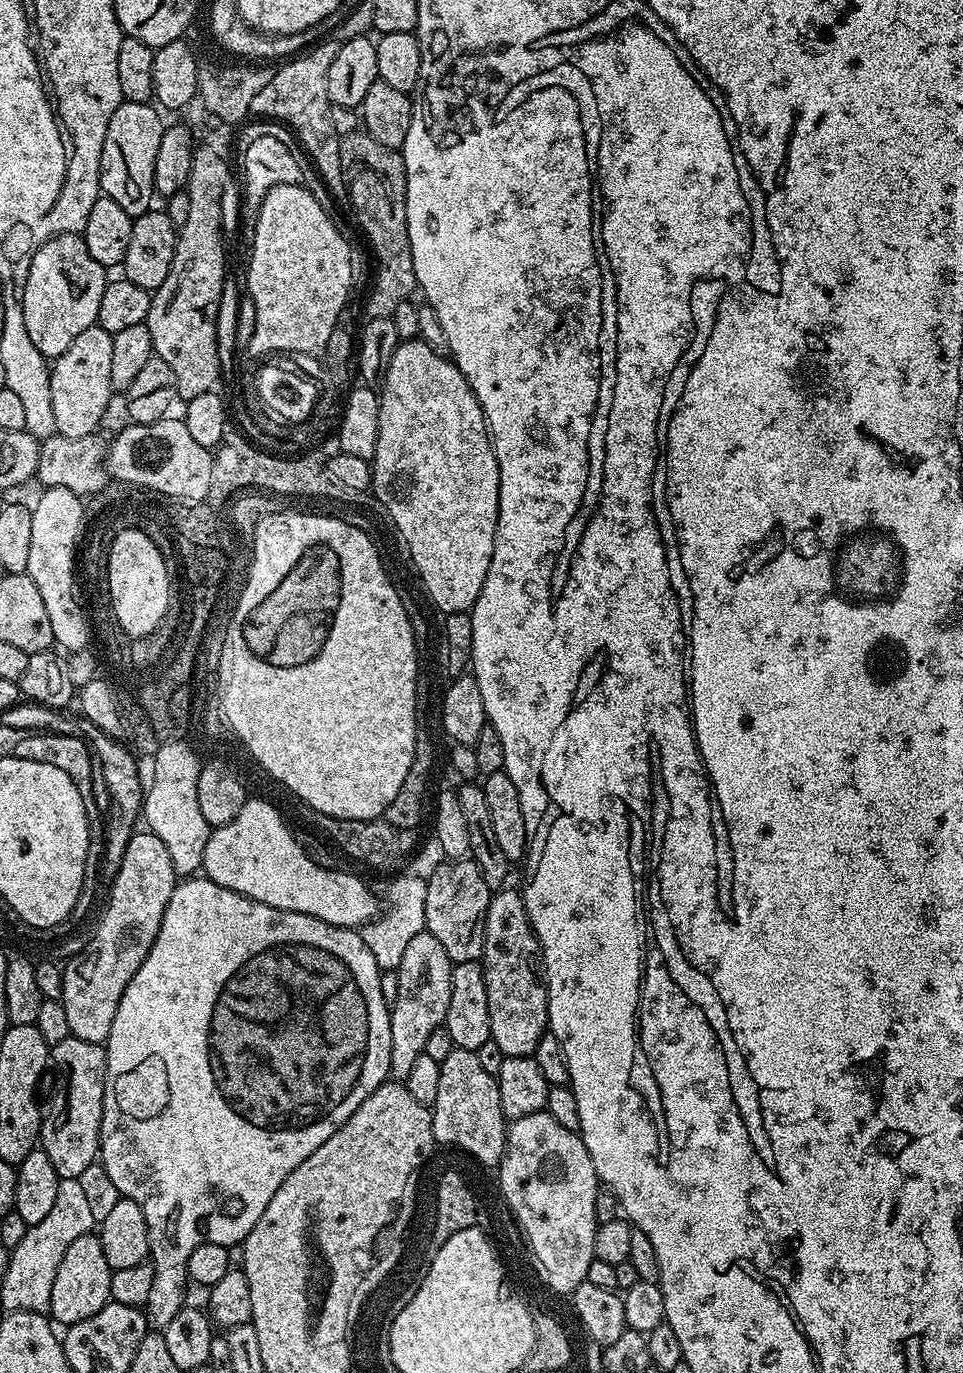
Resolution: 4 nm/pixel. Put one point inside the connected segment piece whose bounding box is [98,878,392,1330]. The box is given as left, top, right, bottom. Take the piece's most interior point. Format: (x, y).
(250, 1033)

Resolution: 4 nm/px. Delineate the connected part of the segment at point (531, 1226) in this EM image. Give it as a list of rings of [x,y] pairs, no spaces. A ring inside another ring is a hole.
[[[546,1110],[538,1114],[526,1114],[526,1118],[518,1118],[508,1124],[504,1156],[500,1159],[498,1174],[504,1204],[526,1241],[527,1251],[538,1269],[543,1287],[552,1292],[570,1294],[588,1279],[590,1262],[594,1258],[594,1234],[597,1225],[594,1202],[598,1181],[594,1162],[586,1150],[584,1140],[579,1132],[571,1132],[566,1130],[566,1126],[554,1122],[554,1118]]]

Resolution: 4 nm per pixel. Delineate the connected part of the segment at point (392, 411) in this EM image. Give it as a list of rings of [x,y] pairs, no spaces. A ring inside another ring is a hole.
[[[419,338],[414,340],[401,340],[399,346],[394,350],[394,354],[390,358],[390,366],[384,375],[384,383],[382,391],[379,393],[380,409],[378,410],[378,450],[376,457],[370,461],[372,466],[372,486],[370,489],[371,495],[376,495],[376,500],[382,507],[388,511],[388,516],[392,519],[393,524],[396,526],[397,534],[404,539],[405,544],[408,546],[408,552],[412,558],[413,564],[416,566],[417,572],[420,574],[420,580],[424,583],[424,588],[428,591],[428,596],[441,608],[441,613],[447,614],[450,612],[468,612],[474,606],[474,602],[478,598],[478,594],[482,590],[482,582],[486,582],[486,574],[490,570],[490,562],[494,554],[494,538],[496,537],[496,527],[498,526],[498,510],[500,509],[500,475],[498,474],[498,458],[492,449],[492,438],[488,434],[488,423],[484,417],[482,406],[478,402],[478,398],[474,394],[474,390],[470,390],[470,386],[466,382],[466,378],[458,370],[458,366],[448,356],[439,356],[434,354],[434,350],[424,340]]]

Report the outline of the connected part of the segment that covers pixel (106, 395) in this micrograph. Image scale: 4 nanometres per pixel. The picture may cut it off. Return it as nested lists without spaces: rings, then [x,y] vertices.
[[[93,326],[82,330],[74,342],[60,356],[55,357],[50,371],[50,399],[54,402],[54,422],[56,431],[59,435],[66,438],[82,438],[91,436],[97,431],[96,427],[100,424],[100,419],[104,416],[104,411],[108,408],[108,403],[114,399],[112,383],[110,382],[110,365],[114,342],[113,333],[102,330],[99,326]]]

